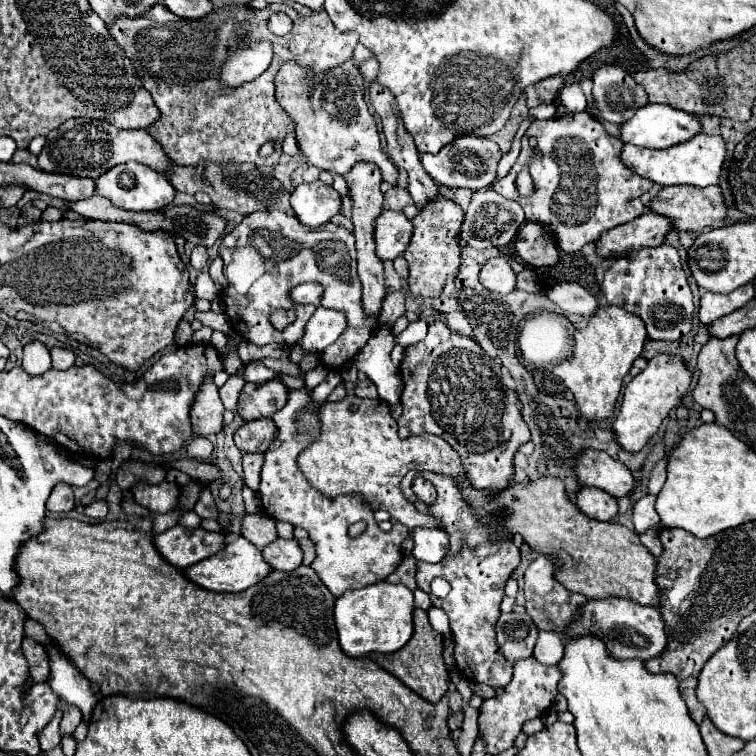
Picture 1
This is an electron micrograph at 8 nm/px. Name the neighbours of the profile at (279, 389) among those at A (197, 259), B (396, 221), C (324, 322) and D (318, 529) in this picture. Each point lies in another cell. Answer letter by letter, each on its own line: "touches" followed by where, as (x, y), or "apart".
A: apart
B: apart
C: apart
D: touches (284, 405)

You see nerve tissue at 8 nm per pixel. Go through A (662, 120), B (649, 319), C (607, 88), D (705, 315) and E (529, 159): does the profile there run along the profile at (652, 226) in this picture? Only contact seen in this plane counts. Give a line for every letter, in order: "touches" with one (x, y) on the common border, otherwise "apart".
A: apart
B: touches (638, 249)
C: apart
D: apart
E: touches (621, 224)

